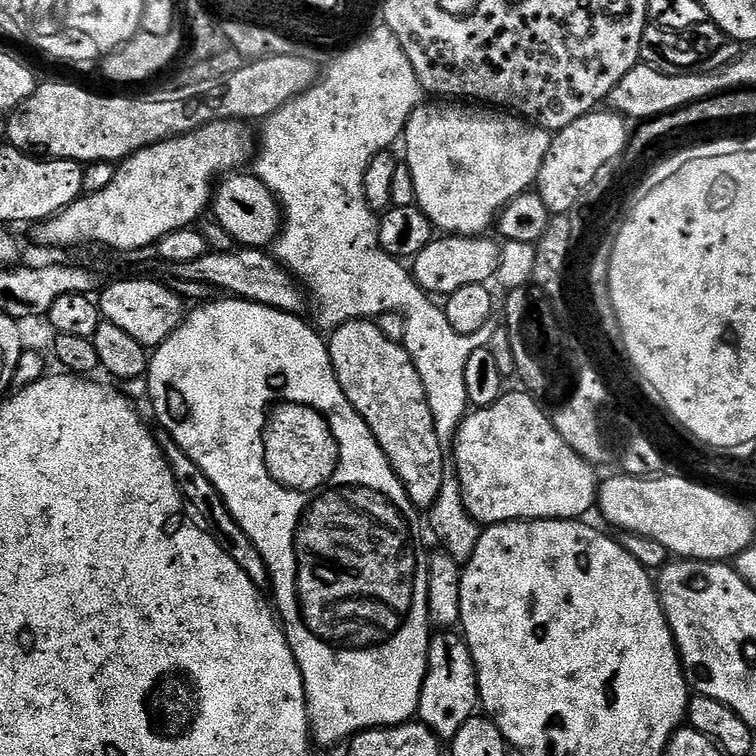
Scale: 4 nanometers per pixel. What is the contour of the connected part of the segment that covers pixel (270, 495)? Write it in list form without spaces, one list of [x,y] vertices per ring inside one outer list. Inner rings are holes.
[[[216,298],[216,299],[220,299],[220,300],[216,300],[216,301],[214,301],[214,302],[213,302],[213,304],[204,304],[204,305],[202,305],[202,306],[201,306],[201,308],[196,308],[196,309],[194,309],[194,310],[193,310],[193,312],[192,312],[192,309],[191,309],[191,311],[189,311],[189,312],[188,312],[188,313],[187,313],[187,315],[185,315],[185,317],[184,317],[184,322],[183,322],[183,324],[180,324],[180,325],[179,325],[179,326],[178,326],[178,330],[174,330],[174,334],[170,334],[170,338],[166,338],[166,342],[162,342],[162,343],[161,343],[161,344],[160,344],[160,345],[158,345],[158,346],[157,346],[157,347],[156,347],[156,348],[155,348],[155,350],[154,350],[154,351],[153,351],[153,352],[152,352],[152,353],[151,353],[151,356],[150,356],[150,359],[149,359],[149,361],[148,361],[148,374],[147,374],[147,377],[146,377],[146,383],[148,383],[148,396],[149,396],[149,398],[150,398],[150,399],[152,399],[152,408],[153,408],[153,410],[154,410],[154,411],[156,411],[156,416],[157,416],[157,418],[158,418],[158,419],[160,419],[160,425],[159,425],[159,427],[160,427],[160,428],[161,428],[161,429],[163,429],[163,431],[166,431],[166,432],[168,432],[168,433],[169,433],[169,434],[170,434],[170,438],[174,438],[174,442],[178,442],[178,446],[182,446],[182,450],[186,450],[186,454],[190,454],[190,458],[194,458],[194,462],[198,462],[198,470],[202,470],[202,474],[206,474],[206,478],[210,478],[210,482],[214,482],[214,486],[215,486],[215,487],[216,487],[216,489],[217,489],[217,490],[218,490],[218,494],[222,494],[222,498],[223,498],[223,499],[224,499],[224,501],[225,501],[225,502],[226,502],[226,506],[227,506],[227,507],[228,507],[228,509],[229,509],[229,510],[230,510],[230,514],[231,514],[231,515],[232,515],[232,517],[233,517],[233,518],[234,518],[234,522],[238,522],[238,526],[242,526],[242,530],[243,530],[243,531],[244,531],[244,533],[245,533],[245,534],[247,534],[247,535],[248,535],[248,537],[249,537],[249,538],[250,538],[250,542],[254,542],[254,546],[258,546],[258,554],[262,554],[262,558],[263,558],[263,559],[264,559],[264,561],[265,561],[265,562],[266,562],[266,566],[267,566],[267,567],[268,567],[268,576],[269,576],[269,577],[270,577],[270,579],[272,579],[272,587],[271,587],[271,589],[270,589],[270,592],[271,592],[271,595],[272,595],[272,594],[274,594],[274,595],[276,595],[276,600],[275,600],[275,599],[274,599],[274,608],[275,608],[275,611],[276,611],[276,612],[277,612],[277,613],[278,613],[278,619],[279,619],[279,621],[280,621],[280,623],[281,623],[281,625],[282,625],[282,627],[283,627],[283,630],[284,630],[284,636],[285,636],[285,637],[286,637],[286,638],[287,638],[287,639],[288,639],[288,645],[289,645],[289,646],[290,646],[290,650],[291,650],[291,651],[292,651],[292,653],[293,653],[293,654],[294,654],[294,658],[295,658],[295,659],[296,659],[296,661],[297,661],[297,662],[298,662],[298,670],[299,670],[299,671],[300,671],[300,673],[301,673],[301,674],[302,674],[302,678],[303,678],[303,679],[304,679],[304,689],[305,689],[305,690],[306,690],[306,698],[307,698],[307,699],[308,699],[308,727],[309,727],[309,729],[310,729],[310,731],[311,731],[311,734],[312,734],[312,739],[313,739],[313,741],[315,741],[315,743],[316,743],[316,744],[317,744],[317,745],[319,745],[319,747],[320,747],[320,748],[321,748],[321,749],[323,749],[323,748],[322,748],[322,747],[324,747],[324,748],[328,748],[328,747],[330,747],[330,746],[331,746],[331,744],[336,744],[336,743],[338,743],[338,742],[339,742],[339,740],[344,740],[344,739],[345,739],[345,740],[344,740],[344,741],[347,741],[347,740],[348,740],[348,739],[349,739],[349,738],[351,738],[351,737],[353,737],[353,736],[355,736],[355,735],[356,735],[356,733],[358,733],[358,732],[365,732],[365,730],[367,730],[367,729],[368,729],[368,728],[395,728],[395,727],[396,727],[396,725],[398,725],[398,724],[406,724],[406,723],[409,723],[409,721],[411,721],[411,720],[412,720],[412,719],[413,719],[413,717],[415,717],[415,716],[416,716],[416,715],[417,715],[417,713],[419,713],[419,710],[420,710],[420,695],[421,695],[421,694],[422,694],[422,686],[423,686],[423,685],[424,685],[424,679],[425,679],[425,678],[426,678],[426,674],[427,674],[427,673],[428,673],[428,645],[429,645],[429,643],[430,643],[430,631],[429,631],[429,632],[428,632],[428,628],[429,628],[429,629],[430,629],[430,621],[429,621],[429,619],[428,619],[428,558],[427,558],[427,555],[426,555],[426,552],[425,552],[425,549],[423,549],[423,550],[422,550],[422,549],[420,549],[420,524],[421,524],[421,528],[422,528],[422,516],[421,516],[421,513],[420,513],[420,512],[419,512],[419,511],[418,511],[418,510],[417,510],[417,509],[416,509],[416,507],[415,507],[415,506],[414,506],[414,502],[410,502],[410,498],[409,498],[409,497],[408,497],[408,495],[407,495],[407,494],[406,494],[406,490],[405,490],[405,489],[404,489],[404,483],[403,483],[403,482],[402,482],[402,481],[400,481],[400,480],[399,480],[399,479],[398,479],[398,477],[396,477],[396,475],[395,475],[395,474],[394,474],[394,470],[393,470],[393,469],[392,469],[392,467],[391,467],[391,466],[390,466],[390,462],[389,462],[389,461],[388,461],[388,459],[387,459],[387,458],[386,458],[386,454],[385,454],[385,453],[384,453],[384,451],[383,451],[383,450],[382,450],[382,446],[378,446],[378,442],[377,442],[377,441],[376,441],[376,439],[375,439],[375,438],[374,438],[374,434],[373,434],[373,433],[372,433],[372,431],[371,431],[371,430],[370,430],[370,426],[366,426],[366,422],[365,422],[365,421],[364,421],[364,420],[363,420],[363,418],[361,418],[361,416],[360,416],[360,415],[359,415],[359,414],[358,414],[358,410],[354,410],[354,406],[350,406],[350,402],[349,402],[349,401],[348,401],[348,399],[347,399],[347,398],[346,398],[346,394],[345,394],[345,393],[344,393],[344,391],[343,391],[343,390],[342,390],[342,386],[341,386],[341,385],[340,385],[340,383],[339,383],[339,382],[338,382],[338,378],[337,378],[337,377],[336,377],[336,375],[335,375],[335,374],[334,374],[334,366],[333,366],[333,365],[332,365],[332,363],[331,363],[331,362],[330,362],[330,354],[329,354],[329,353],[328,353],[328,346],[327,346],[327,343],[326,343],[326,340],[325,340],[325,337],[324,337],[324,336],[323,336],[323,335],[321,335],[321,333],[320,333],[320,332],[319,332],[319,331],[317,331],[317,329],[316,329],[316,328],[315,328],[315,327],[313,327],[313,325],[312,325],[312,324],[311,324],[311,323],[309,323],[309,321],[308,321],[308,324],[309,324],[309,325],[308,325],[308,324],[307,324],[307,322],[306,322],[306,321],[304,321],[304,320],[299,320],[299,319],[300,319],[300,318],[301,318],[301,317],[300,317],[300,316],[299,316],[299,315],[297,315],[297,313],[294,313],[294,312],[283,312],[283,311],[282,311],[282,310],[274,310],[274,309],[273,309],[273,308],[271,308],[271,307],[270,307],[270,306],[262,306],[262,305],[261,305],[261,304],[255,304],[255,303],[254,303],[254,302],[250,302],[250,301],[249,301],[249,300],[237,300],[237,299],[235,299],[235,298]],[[327,492],[333,492],[333,494],[334,494],[334,495],[336,495],[336,496],[337,496],[337,498],[338,498],[338,499],[340,499],[340,500],[344,500],[344,505],[342,505],[342,506],[341,506],[341,508],[340,508],[340,513],[336,513],[336,512],[335,512],[335,510],[334,510],[334,509],[332,509],[332,508],[328,508],[328,509],[326,509],[326,510],[325,510],[325,512],[324,512],[324,524],[323,524],[323,522],[322,522],[322,521],[320,521],[320,516],[319,516],[319,514],[318,514],[318,513],[316,513],[316,512],[312,512],[312,511],[314,511],[314,510],[315,510],[315,508],[316,508],[316,504],[315,504],[315,502],[314,502],[314,501],[312,501],[312,500],[316,500],[316,499],[318,499],[318,498],[319,498],[319,496],[324,496],[324,495],[326,495],[326,494],[327,494]],[[304,512],[312,512],[312,513],[310,513],[310,514],[309,514],[309,516],[308,516],[308,524],[304,524],[304,520],[303,520],[303,516],[304,516]]]

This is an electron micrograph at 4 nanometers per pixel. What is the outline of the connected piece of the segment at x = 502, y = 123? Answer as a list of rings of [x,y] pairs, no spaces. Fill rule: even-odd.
[[[424,102],[419,108],[412,111],[408,120],[408,127],[404,129],[402,144],[408,147],[406,163],[410,174],[414,178],[414,190],[416,191],[415,205],[424,212],[426,218],[432,224],[433,229],[444,234],[454,236],[483,236],[489,230],[488,227],[497,223],[499,214],[503,208],[514,198],[529,191],[535,185],[538,174],[542,170],[542,162],[552,145],[553,133],[547,132],[545,128],[538,128],[535,124],[504,110],[493,110],[488,106],[477,106],[472,102]]]

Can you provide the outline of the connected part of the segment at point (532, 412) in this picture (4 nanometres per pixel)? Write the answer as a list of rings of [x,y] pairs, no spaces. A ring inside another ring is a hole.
[[[519,390],[520,392],[505,391],[503,396],[498,398],[498,402],[494,402],[488,408],[477,408],[469,411],[464,420],[460,424],[460,428],[456,432],[456,438],[450,448],[450,460],[456,463],[454,474],[460,483],[462,490],[462,498],[468,513],[477,520],[481,526],[491,526],[494,524],[508,524],[512,520],[580,520],[588,511],[595,509],[598,504],[598,479],[596,480],[597,469],[584,460],[574,450],[570,450],[570,446],[566,446],[566,438],[562,438],[562,434],[558,434],[558,430],[552,425],[552,416],[544,413],[542,409],[536,405],[537,397],[527,390]]]

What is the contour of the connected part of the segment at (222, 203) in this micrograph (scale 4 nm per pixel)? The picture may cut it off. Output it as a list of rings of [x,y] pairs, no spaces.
[[[237,170],[231,174],[225,175],[223,179],[217,183],[214,189],[214,195],[210,201],[210,212],[215,223],[222,226],[222,230],[226,230],[226,234],[230,234],[230,238],[234,238],[237,245],[246,248],[263,248],[267,249],[269,245],[275,241],[282,223],[282,213],[280,205],[276,203],[276,195],[261,182],[255,174],[249,174],[247,171]]]

